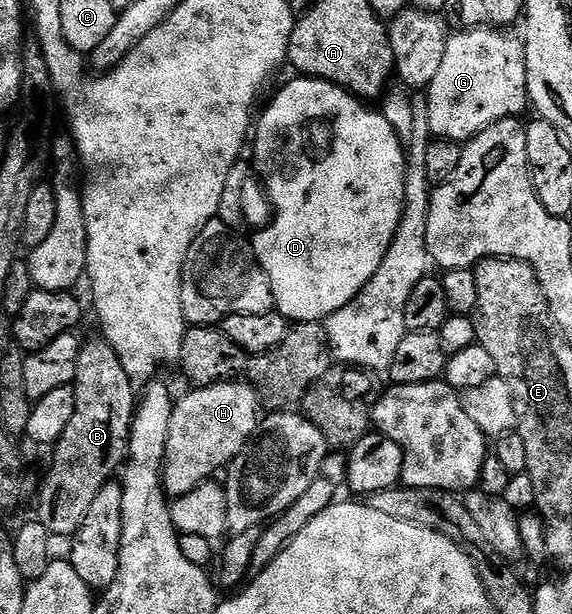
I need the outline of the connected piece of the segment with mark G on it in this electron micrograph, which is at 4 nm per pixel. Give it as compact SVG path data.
M477 26L463 28L460 34L452 33L447 39L445 56L441 56L441 68L427 86L427 111L432 135L445 140L466 144L476 138L485 128L503 118L519 118L523 109L528 109L527 96L527 51L522 37L507 34L506 29Z

